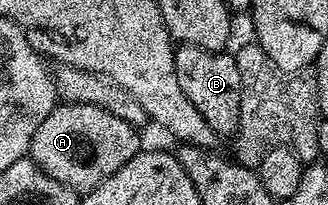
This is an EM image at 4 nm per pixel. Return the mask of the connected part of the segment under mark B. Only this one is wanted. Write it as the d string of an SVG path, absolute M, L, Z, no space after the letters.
M183 44L174 49L174 73L176 82L180 82L180 90L200 110L204 122L212 126L212 130L220 138L233 137L240 122L240 69L236 66L233 55L223 50L213 52L203 48L195 48L192 44Z

